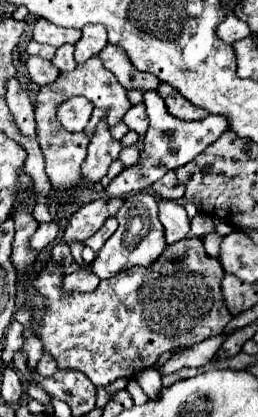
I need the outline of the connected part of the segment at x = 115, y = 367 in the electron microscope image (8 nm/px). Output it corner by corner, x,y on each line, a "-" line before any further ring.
184,238
182,242
166,246
162,256
150,268
124,270
114,278
102,280
94,292
62,292
62,268
50,258
34,282
36,290
44,296
46,306
42,328
36,328
34,332
42,340
44,350
54,356
58,368
80,370
96,386
108,386
116,378
132,378
142,368
154,366
160,354
172,348
190,346
220,334
232,320
220,288
222,276
224,270
220,262
206,254
200,238

